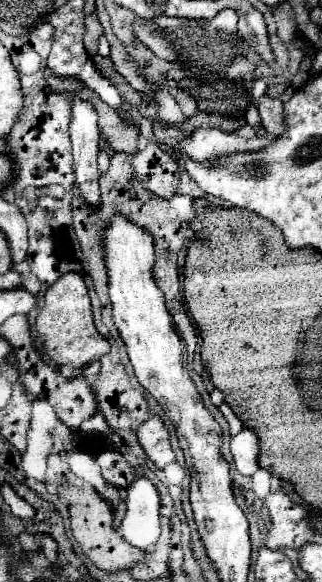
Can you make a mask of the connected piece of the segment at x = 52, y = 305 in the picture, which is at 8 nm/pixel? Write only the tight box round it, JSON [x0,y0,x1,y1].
[34,272,110,370]

